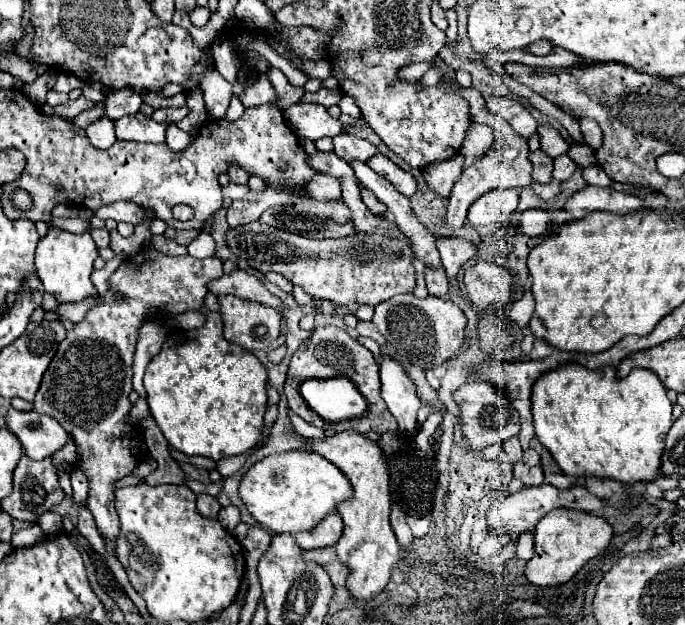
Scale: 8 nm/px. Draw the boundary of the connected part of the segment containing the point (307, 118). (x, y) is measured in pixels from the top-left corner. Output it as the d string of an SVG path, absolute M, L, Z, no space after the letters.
M294 103L284 111L284 119L298 137L312 141L320 137L334 137L342 131L342 123L332 119L326 107L316 103Z

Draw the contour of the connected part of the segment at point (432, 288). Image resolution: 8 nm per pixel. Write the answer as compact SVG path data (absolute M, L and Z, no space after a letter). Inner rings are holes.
M426 267L424 279L426 279L426 287L428 287L428 293L430 293L430 295L438 295L438 297L448 295L450 285L448 285L444 267L436 267L436 269L432 267L432 271L428 271L428 267Z

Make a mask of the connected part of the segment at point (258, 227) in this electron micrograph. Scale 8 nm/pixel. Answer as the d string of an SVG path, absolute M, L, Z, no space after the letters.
M260 221L232 227L224 235L228 249L262 275L276 271L302 285L314 299L330 299L338 305L368 303L378 305L392 295L416 289L416 271L412 267L412 251L396 239L382 235L354 233L342 239L306 239Z

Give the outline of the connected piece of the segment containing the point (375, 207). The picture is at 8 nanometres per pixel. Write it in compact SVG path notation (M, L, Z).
M359 185L361 199L364 204L372 211L372 213L380 214L386 217L388 220L393 219L393 215L389 212L386 205L383 204L377 197L365 187Z

